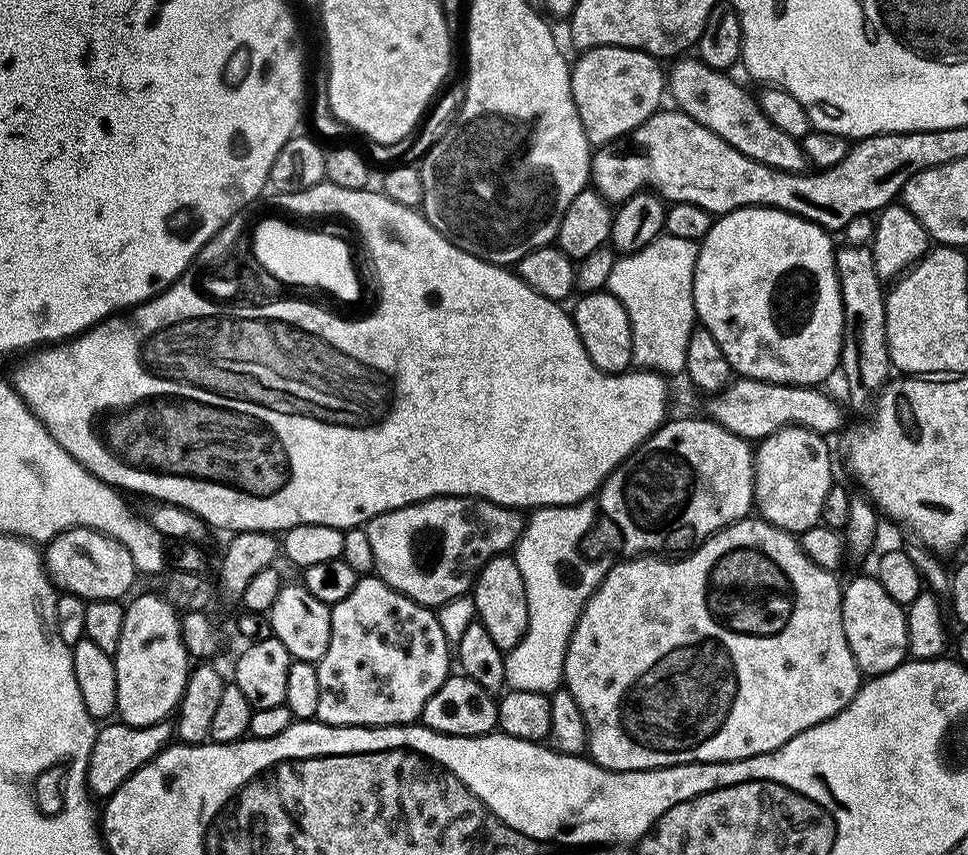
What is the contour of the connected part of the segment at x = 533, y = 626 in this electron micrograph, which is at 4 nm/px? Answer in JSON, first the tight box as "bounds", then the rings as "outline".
{"bounds":[504,499,606,694],"outline":[[[595,499],[583,500],[581,504],[567,504],[557,508],[538,508],[527,517],[520,539],[516,541],[514,559],[522,574],[522,582],[528,595],[528,625],[526,634],[505,655],[504,682],[511,691],[543,692],[552,694],[556,687],[564,684],[564,663],[572,631],[583,614],[588,599],[596,593],[606,575],[605,565],[595,564],[595,559],[579,561],[574,558],[576,539],[587,528],[588,520],[598,510]]]}

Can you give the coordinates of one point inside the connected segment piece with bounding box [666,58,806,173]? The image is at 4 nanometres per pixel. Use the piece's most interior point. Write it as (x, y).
(708, 95)

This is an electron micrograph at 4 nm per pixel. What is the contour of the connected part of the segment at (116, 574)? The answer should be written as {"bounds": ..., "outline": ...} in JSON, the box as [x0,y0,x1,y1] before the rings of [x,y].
{"bounds":[42,528,138,602],"outline":[[[68,528],[59,532],[55,538],[47,541],[42,559],[44,567],[48,569],[48,577],[57,589],[72,593],[85,602],[123,601],[129,595],[127,592],[131,590],[132,583],[138,579],[130,550],[126,550],[126,546],[122,546],[105,532],[95,532],[92,528]]]}

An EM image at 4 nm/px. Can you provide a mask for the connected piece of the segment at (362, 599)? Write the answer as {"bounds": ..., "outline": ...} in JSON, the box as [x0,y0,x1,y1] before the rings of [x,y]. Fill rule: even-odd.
{"bounds":[316,574,454,728],"outline":[[[375,574],[361,575],[357,579],[354,590],[342,598],[342,602],[331,605],[330,614],[330,646],[326,646],[326,654],[316,661],[316,673],[318,674],[318,714],[316,719],[321,724],[329,724],[335,728],[395,728],[402,724],[417,723],[426,706],[430,702],[430,694],[446,682],[454,668],[454,652],[446,642],[446,634],[442,634],[442,626],[438,622],[436,612],[427,604],[420,604],[417,600],[411,600],[398,590],[394,590],[379,576]]]}

